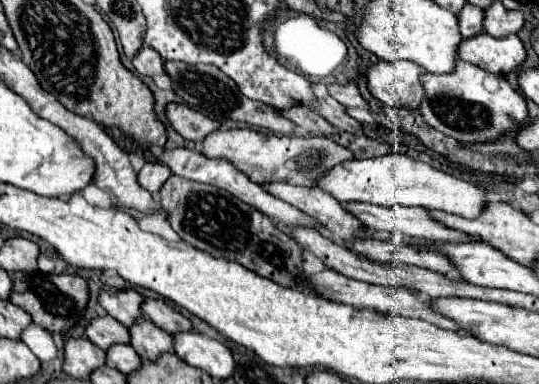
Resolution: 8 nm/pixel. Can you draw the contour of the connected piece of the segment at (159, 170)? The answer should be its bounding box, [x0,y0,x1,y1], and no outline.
[137,162,171,192]

